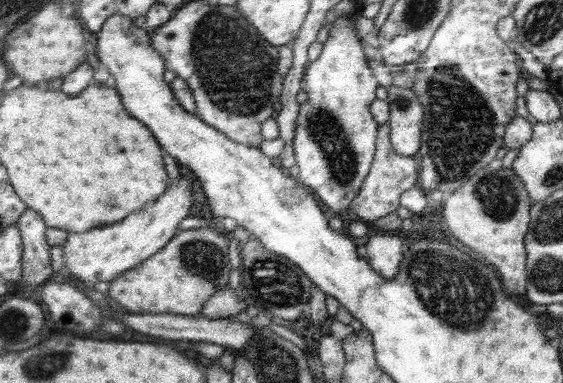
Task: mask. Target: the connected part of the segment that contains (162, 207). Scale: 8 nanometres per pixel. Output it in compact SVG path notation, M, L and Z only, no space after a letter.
M179 177L171 181L171 191L167 191L161 201L155 201L155 205L145 205L125 221L119 221L117 225L109 225L95 228L85 233L73 233L64 245L65 269L87 284L99 283L99 281L113 281L127 271L134 270L158 255L161 249L174 239L181 230L180 226L190 216L191 209L195 205L193 182L188 177Z

